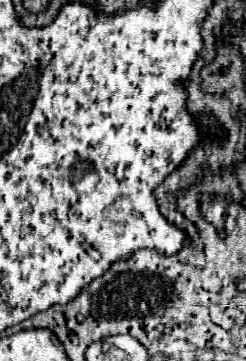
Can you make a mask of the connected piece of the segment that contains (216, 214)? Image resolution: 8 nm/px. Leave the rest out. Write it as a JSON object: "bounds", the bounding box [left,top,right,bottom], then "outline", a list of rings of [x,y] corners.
{"bounds":[202,200,224,232],"outline":[[[210,200],[210,202],[204,202],[202,204],[202,212],[206,216],[208,222],[212,222],[220,232],[222,232],[222,220],[224,220],[224,202],[222,200]]]}

